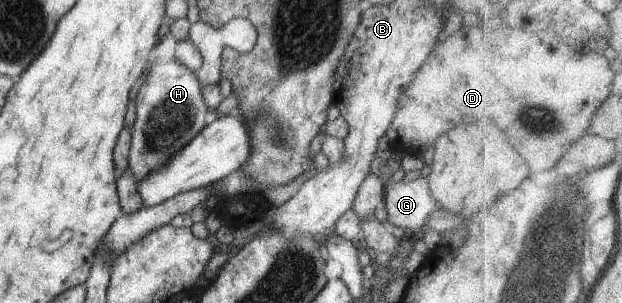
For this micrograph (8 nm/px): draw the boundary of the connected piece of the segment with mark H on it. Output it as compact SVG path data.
M176 60L151 68L134 100L136 119L132 125L128 167L137 182L164 165L205 126L205 114L209 108L205 104L202 88L196 74Z

